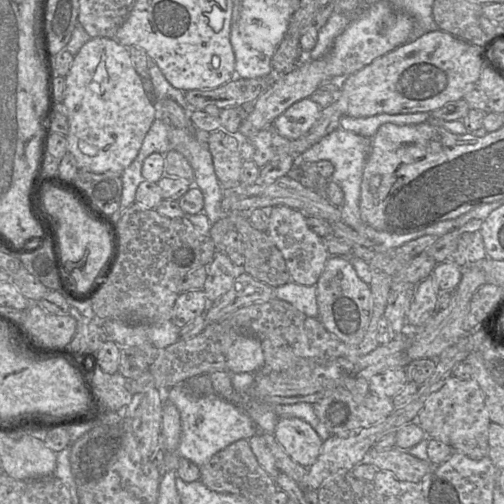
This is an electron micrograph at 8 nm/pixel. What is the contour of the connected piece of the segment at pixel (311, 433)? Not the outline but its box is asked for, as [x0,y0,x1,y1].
[273,417,324,468]

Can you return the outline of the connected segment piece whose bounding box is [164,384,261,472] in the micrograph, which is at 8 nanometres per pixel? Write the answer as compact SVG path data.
M179 384L168 391L168 400L178 409L181 419L181 437L178 448L164 458L164 472L176 471L181 458L202 467L216 453L238 440L249 440L259 428L248 412L216 394L198 396L190 392L186 384Z

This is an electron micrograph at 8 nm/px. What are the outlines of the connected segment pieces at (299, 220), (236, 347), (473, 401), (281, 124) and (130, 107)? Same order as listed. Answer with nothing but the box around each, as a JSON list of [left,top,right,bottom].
[[266,206,330,286],[226,334,264,373],[416,377,491,460],[273,97,321,139],[62,38,157,174]]

